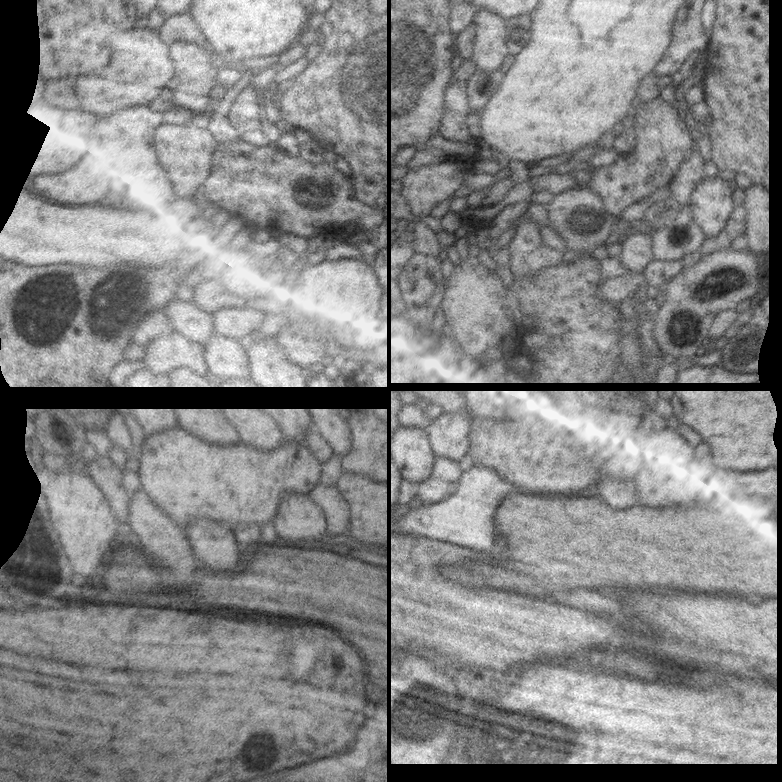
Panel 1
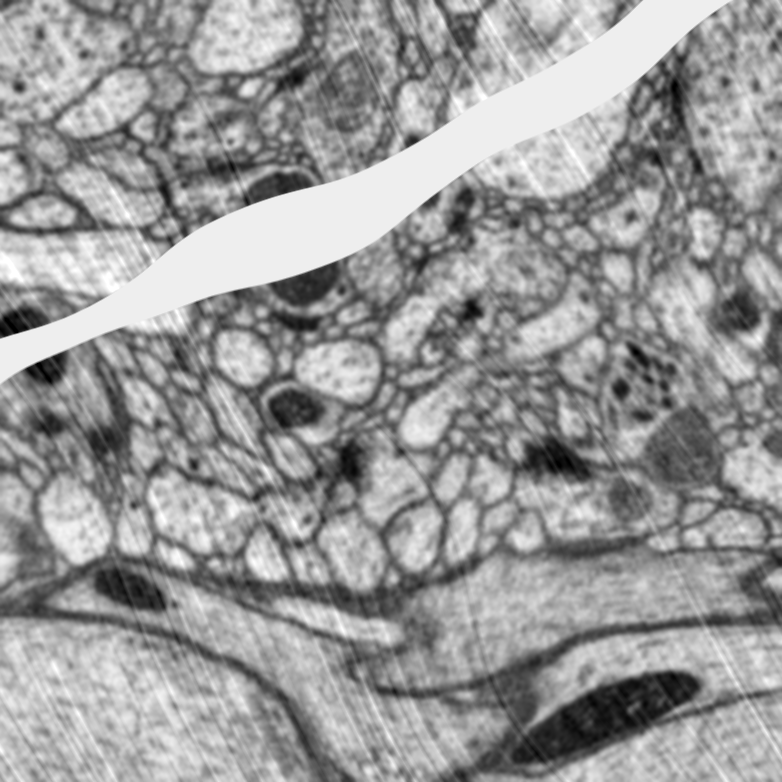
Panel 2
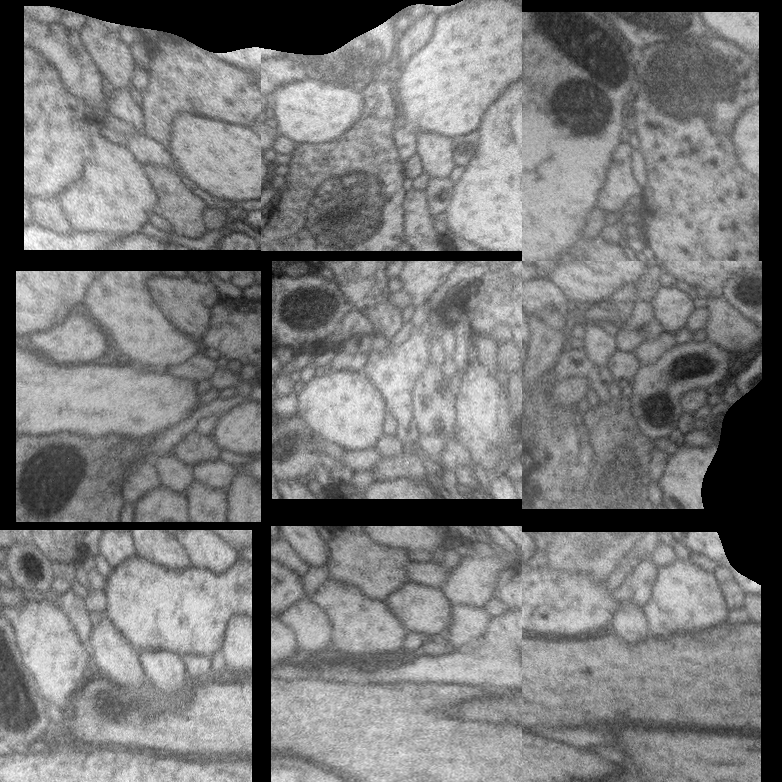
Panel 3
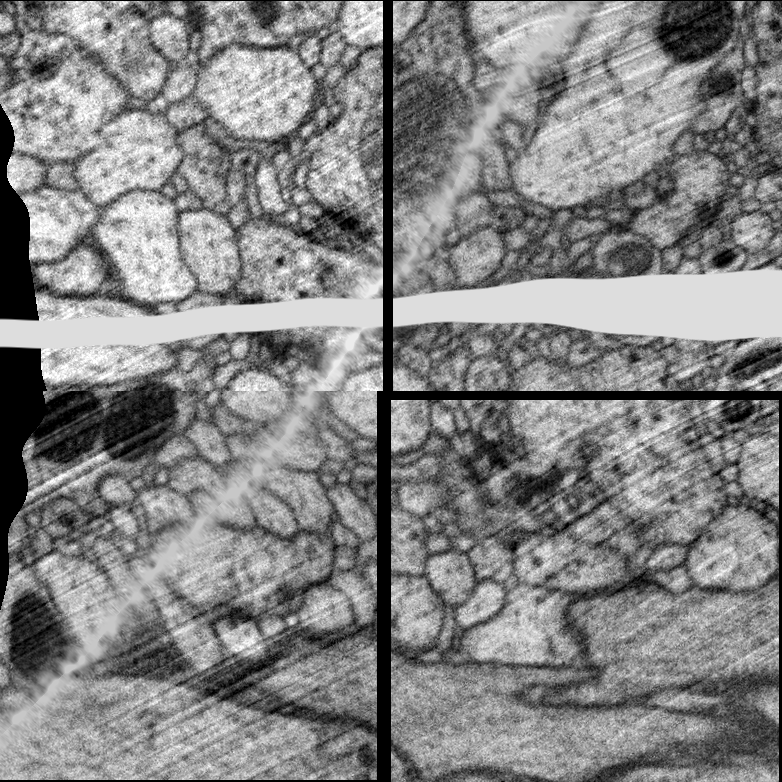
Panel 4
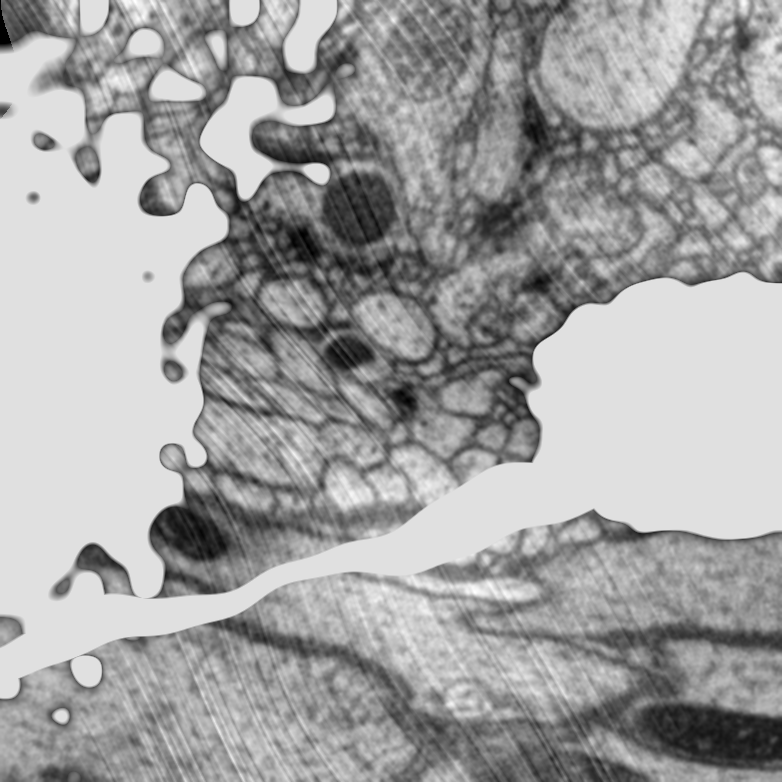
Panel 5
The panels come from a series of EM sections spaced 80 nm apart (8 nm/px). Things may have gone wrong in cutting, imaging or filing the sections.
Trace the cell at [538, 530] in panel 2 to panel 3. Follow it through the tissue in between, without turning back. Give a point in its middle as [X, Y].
[501, 666]

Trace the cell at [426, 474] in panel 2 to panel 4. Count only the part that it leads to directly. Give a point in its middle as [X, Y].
[406, 554]

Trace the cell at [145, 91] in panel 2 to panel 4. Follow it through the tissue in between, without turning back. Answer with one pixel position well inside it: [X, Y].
[141, 151]

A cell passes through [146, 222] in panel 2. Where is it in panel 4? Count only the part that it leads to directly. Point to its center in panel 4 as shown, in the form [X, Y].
[139, 232]

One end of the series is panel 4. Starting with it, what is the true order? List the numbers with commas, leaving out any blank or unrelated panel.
4, 1, 3, 5, 2

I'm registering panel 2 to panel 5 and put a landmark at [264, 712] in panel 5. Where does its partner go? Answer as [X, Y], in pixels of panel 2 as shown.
[199, 716]

